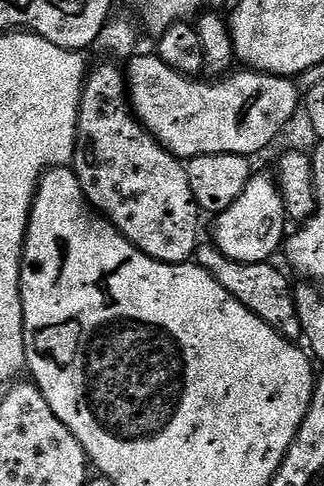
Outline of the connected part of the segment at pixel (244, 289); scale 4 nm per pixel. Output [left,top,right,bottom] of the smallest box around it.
[196,242,303,342]

